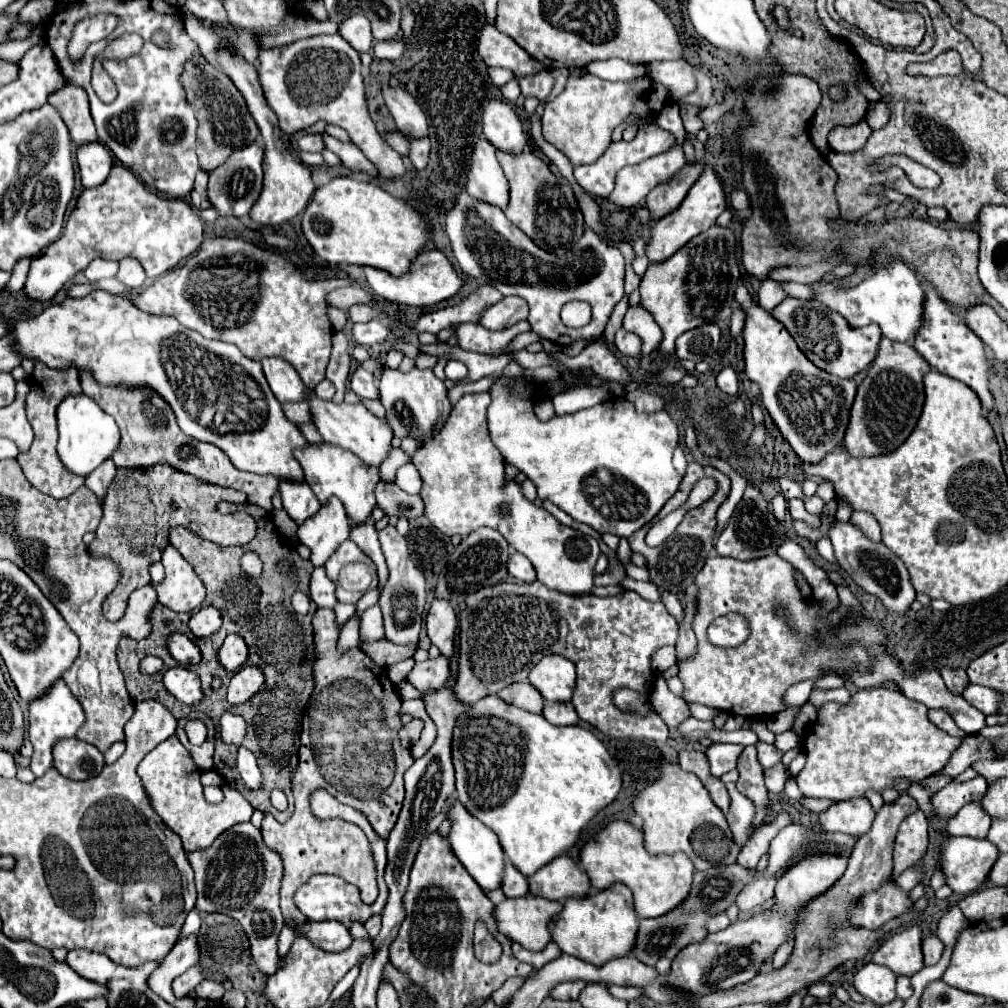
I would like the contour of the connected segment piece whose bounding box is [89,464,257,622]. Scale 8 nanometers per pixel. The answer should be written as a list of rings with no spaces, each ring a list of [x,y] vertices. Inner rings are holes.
[[[157,464],[147,472],[117,470],[117,476],[107,490],[107,500],[103,502],[103,518],[99,532],[95,532],[97,540],[89,546],[91,554],[109,556],[123,570],[119,586],[103,604],[107,620],[119,620],[127,608],[129,594],[151,582],[149,568],[153,562],[161,560],[161,554],[169,544],[171,526],[185,526],[193,532],[199,530],[201,538],[209,538],[219,546],[243,546],[251,542],[257,528],[241,528],[241,522],[219,514],[217,504],[223,500],[245,504],[247,494],[215,484],[203,484],[201,480],[195,480],[195,476],[175,472],[175,468],[167,464]],[[173,504],[177,508],[173,508]]]

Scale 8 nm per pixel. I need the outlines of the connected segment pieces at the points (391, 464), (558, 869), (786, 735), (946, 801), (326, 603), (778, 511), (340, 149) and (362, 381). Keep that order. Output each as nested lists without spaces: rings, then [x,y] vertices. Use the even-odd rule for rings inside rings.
[[[391,448],[389,456],[383,460],[381,468],[379,468],[379,474],[383,480],[393,480],[395,478],[395,472],[399,466],[407,464],[409,462],[409,456],[401,450],[401,448]]]
[[[561,856],[537,872],[529,880],[529,888],[533,896],[541,896],[547,900],[565,902],[567,898],[583,898],[591,894],[591,884],[585,872],[577,868],[577,864],[569,856]],[[583,876],[583,882],[581,882]]]
[[[787,730],[783,734],[777,734],[777,740],[775,740],[775,746],[781,750],[781,752],[787,752],[791,748],[797,746],[797,734],[793,730]]]
[[[977,776],[969,782],[951,782],[947,784],[947,788],[939,790],[935,796],[931,796],[931,802],[935,806],[935,810],[945,816],[951,818],[955,816],[965,804],[969,802],[981,802],[983,792],[987,792],[987,782],[983,776]]]
[[[323,566],[313,570],[313,576],[311,576],[311,600],[319,608],[333,608],[337,604],[335,584],[327,578]]]
[[[778,495],[771,501],[771,505],[773,508],[773,514],[777,518],[778,521],[782,522],[786,511],[787,511],[787,501],[783,495]]]
[[[319,132],[319,134],[323,138],[323,142],[325,142],[325,148],[335,152],[347,168],[351,168],[355,172],[361,172],[361,174],[369,174],[373,178],[377,176],[375,166],[365,158],[365,154],[353,142],[341,142],[341,140],[329,136],[327,132]]]
[[[363,366],[357,368],[357,372],[351,376],[349,382],[351,390],[359,396],[359,398],[367,398],[367,400],[375,400],[377,398],[377,386],[373,382],[373,374],[369,370],[365,370]]]

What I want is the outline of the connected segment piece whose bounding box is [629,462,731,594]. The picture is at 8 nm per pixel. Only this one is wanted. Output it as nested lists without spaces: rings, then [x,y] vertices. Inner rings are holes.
[[[691,462],[691,464],[687,466],[687,472],[685,472],[685,476],[683,476],[683,482],[681,482],[679,490],[673,494],[673,498],[671,498],[671,500],[663,506],[663,510],[661,510],[663,516],[661,516],[661,512],[659,512],[659,516],[655,516],[651,522],[642,528],[639,528],[639,532],[635,532],[635,534],[629,536],[631,550],[643,554],[645,560],[647,560],[647,570],[649,570],[649,582],[651,582],[651,584],[655,584],[659,590],[665,590],[665,592],[671,592],[671,594],[679,594],[679,592],[687,590],[689,586],[693,586],[695,576],[697,576],[699,570],[703,568],[705,560],[713,554],[713,548],[715,548],[713,538],[715,538],[715,526],[717,526],[717,518],[715,518],[715,514],[717,514],[719,506],[727,500],[729,490],[731,490],[731,482],[729,482],[729,478],[727,478],[723,472],[719,472],[717,468],[713,468],[713,466],[701,466],[701,464],[697,464],[697,462]],[[705,476],[711,476],[711,478],[715,478],[715,480],[719,482],[719,490],[717,490],[717,494],[715,494],[709,502],[705,502],[703,506],[691,510],[691,512],[683,518],[683,522],[677,526],[677,530],[675,530],[675,532],[673,532],[663,544],[655,546],[655,548],[649,548],[649,546],[645,544],[645,540],[643,540],[648,531],[646,529],[653,526],[661,520],[661,518],[665,518],[669,512],[677,510],[677,508],[687,500],[687,496],[689,496],[691,488],[693,488],[693,484],[695,484],[697,480],[705,478]]]

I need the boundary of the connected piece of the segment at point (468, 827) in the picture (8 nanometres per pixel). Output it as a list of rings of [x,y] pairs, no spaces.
[[[459,802],[449,810],[449,818],[453,820],[449,842],[451,842],[451,848],[453,848],[455,856],[465,866],[465,870],[473,876],[473,880],[485,892],[501,888],[501,878],[503,878],[503,870],[505,870],[505,862],[507,860],[505,860],[505,852],[503,852],[503,848],[501,848],[499,838],[495,836],[495,832],[491,832],[485,824],[481,824],[469,812],[465,812],[465,808]]]

